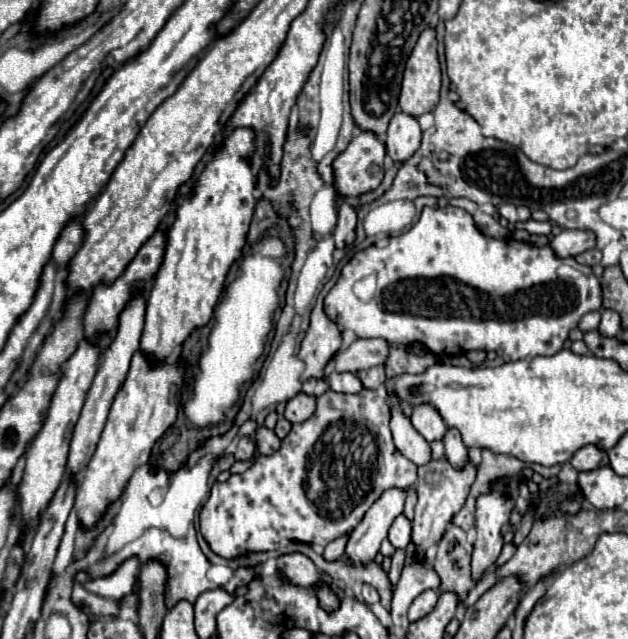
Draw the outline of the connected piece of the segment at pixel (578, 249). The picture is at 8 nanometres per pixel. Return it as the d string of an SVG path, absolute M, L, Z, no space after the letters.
M562 230L550 240L550 248L558 258L578 256L588 248L594 248L594 234L582 230Z

